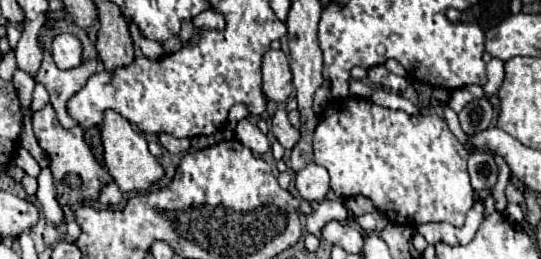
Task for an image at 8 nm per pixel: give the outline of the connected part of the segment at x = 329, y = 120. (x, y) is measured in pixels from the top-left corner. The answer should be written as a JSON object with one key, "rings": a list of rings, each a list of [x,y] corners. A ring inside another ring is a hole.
{"rings":[[[348,97],[344,101],[332,101],[314,131],[314,163],[322,165],[330,173],[330,189],[336,197],[346,199],[354,195],[368,197],[374,207],[392,223],[422,225],[422,223],[450,223],[454,227],[464,225],[468,209],[474,205],[474,189],[466,171],[468,151],[452,135],[446,121],[436,115],[412,117],[404,111],[392,111],[376,105],[368,99]]]}

